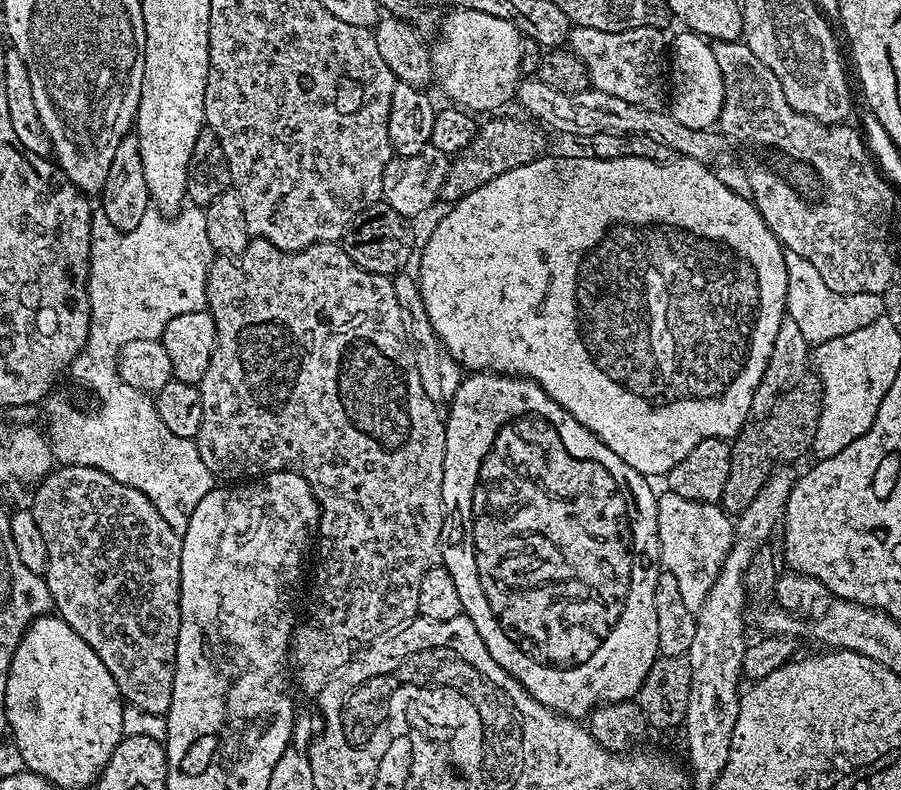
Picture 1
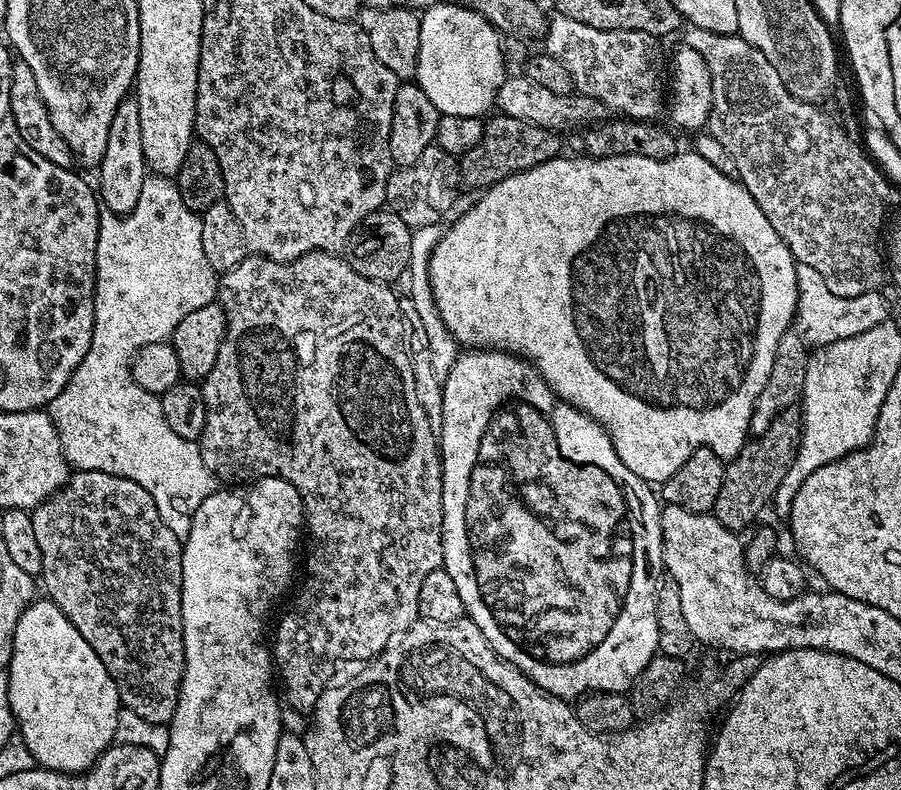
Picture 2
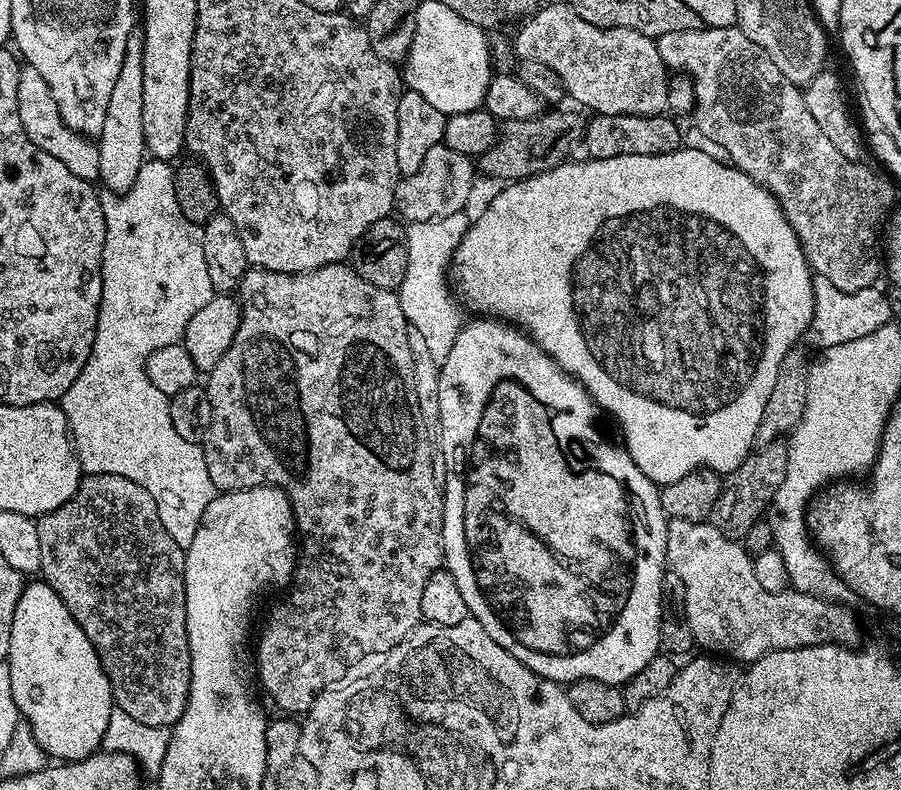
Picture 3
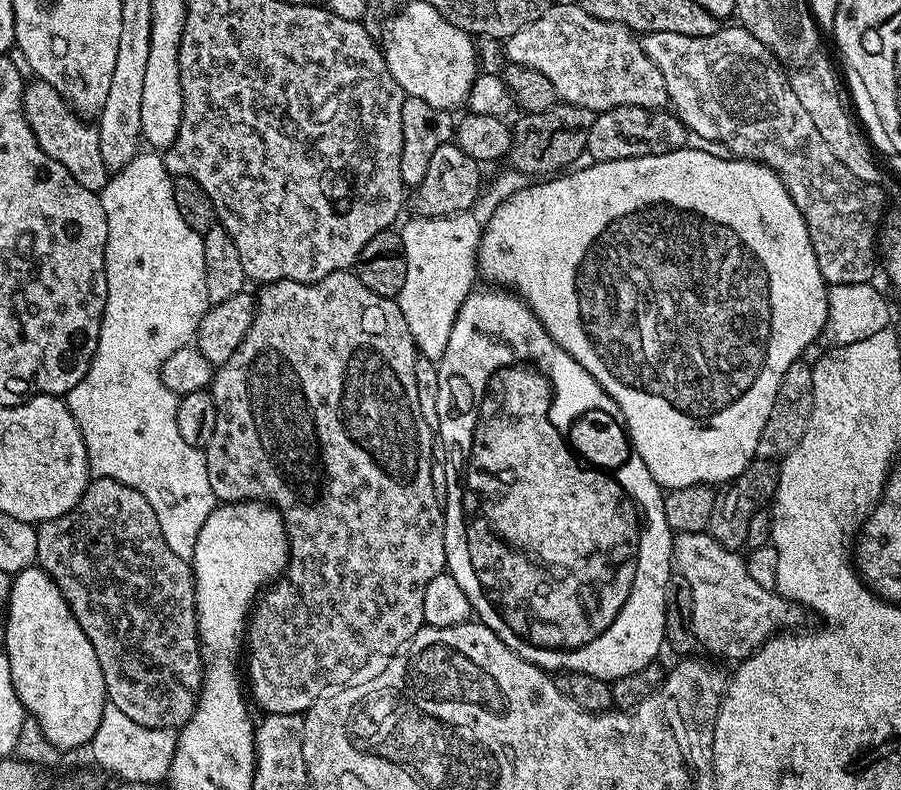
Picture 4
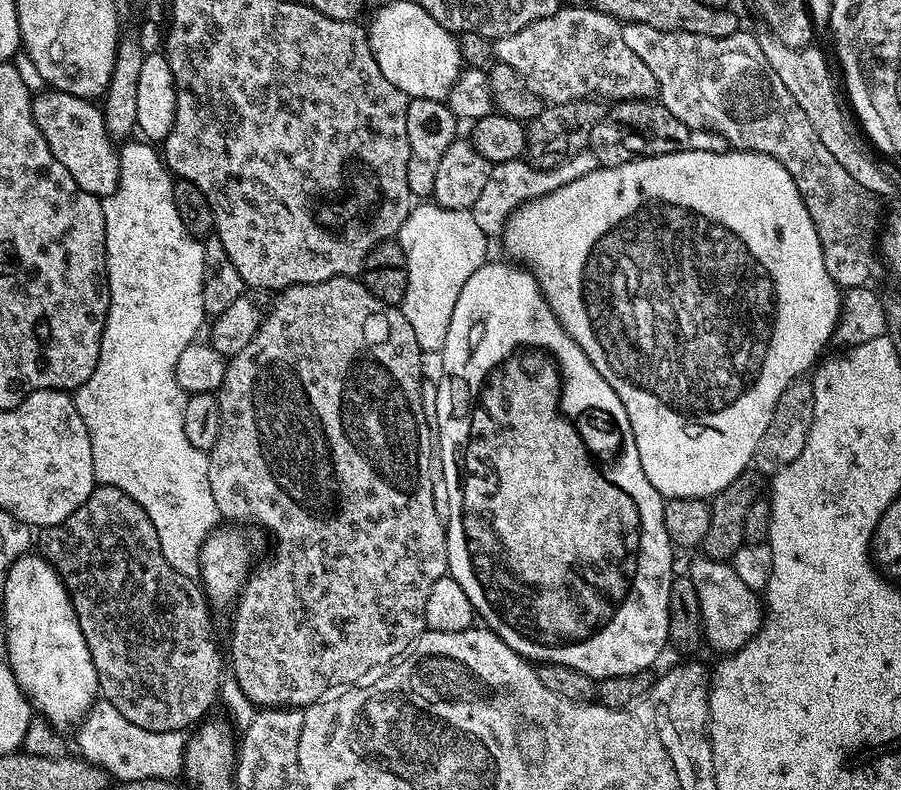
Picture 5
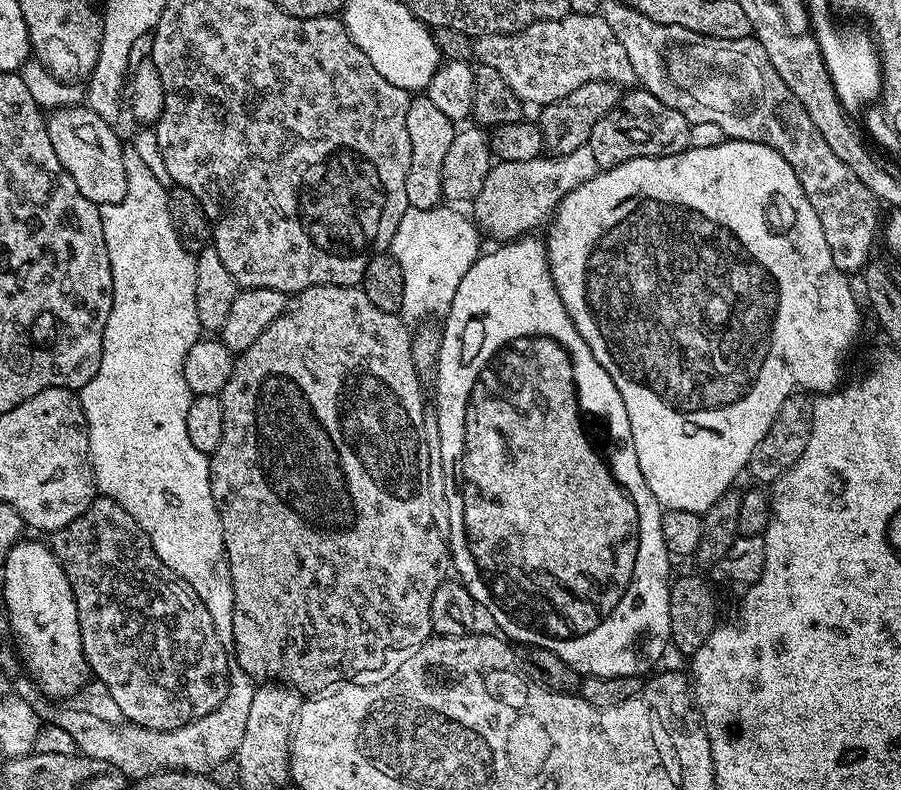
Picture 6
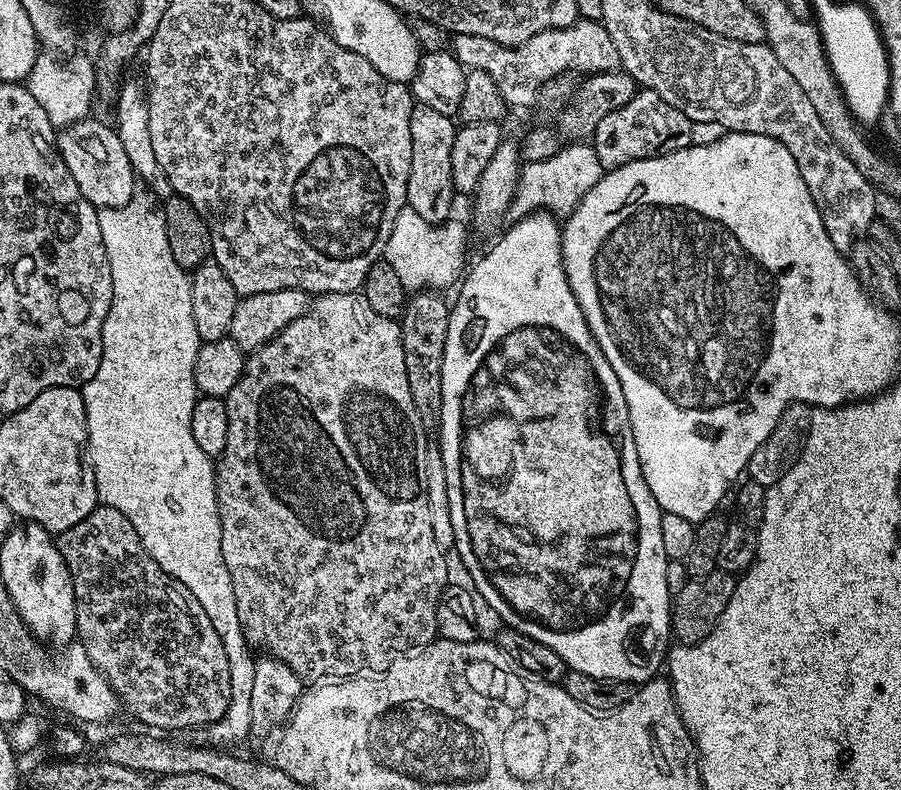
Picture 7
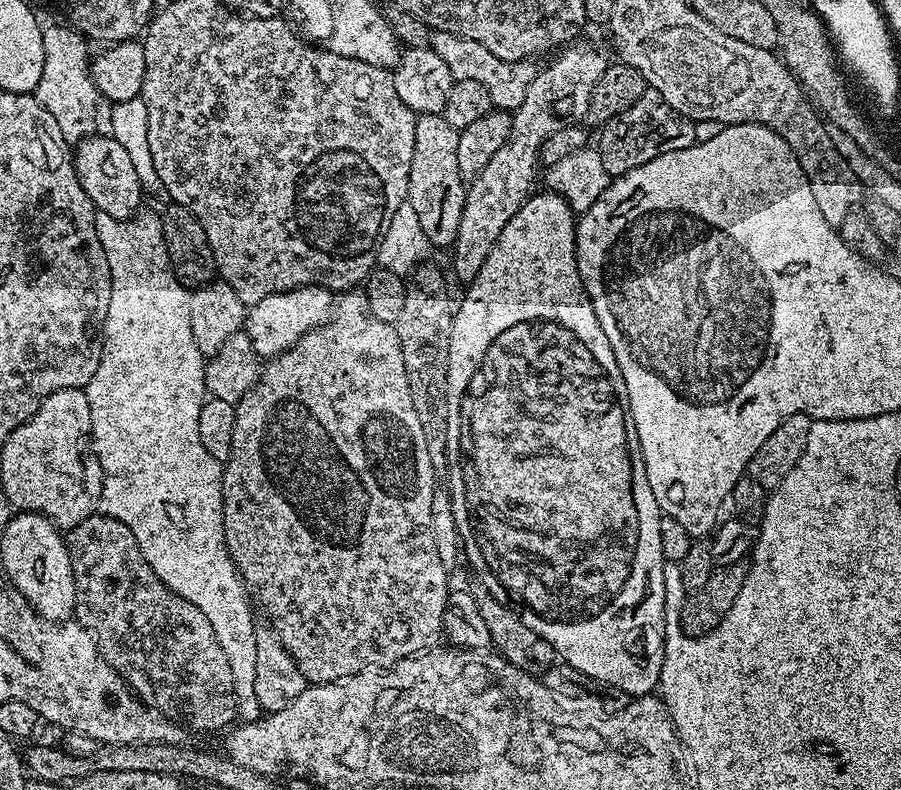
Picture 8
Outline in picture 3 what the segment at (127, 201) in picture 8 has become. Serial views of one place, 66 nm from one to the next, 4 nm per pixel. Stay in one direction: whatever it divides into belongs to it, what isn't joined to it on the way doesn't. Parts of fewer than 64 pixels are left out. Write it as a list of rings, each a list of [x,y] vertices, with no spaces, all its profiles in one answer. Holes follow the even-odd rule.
[[[25,63],[18,74],[18,118],[22,118],[22,130],[26,130],[26,138],[38,146],[38,150],[46,150],[70,170],[70,174],[78,174],[78,178],[89,182],[99,181],[98,147],[91,139],[80,136],[58,114],[58,104],[50,94],[50,86],[46,86],[46,78],[34,70],[34,66]]]

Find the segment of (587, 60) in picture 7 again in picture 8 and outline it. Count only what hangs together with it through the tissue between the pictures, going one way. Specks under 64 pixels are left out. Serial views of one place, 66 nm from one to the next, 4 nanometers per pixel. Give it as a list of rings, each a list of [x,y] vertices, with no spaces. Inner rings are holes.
[[[433,31],[430,47],[437,52],[442,62],[450,70],[453,81],[473,80],[486,86],[486,94],[490,94],[492,107],[496,110],[515,110],[522,106],[526,98],[526,90],[530,90],[530,82],[534,82],[538,68],[532,65],[531,59],[503,60],[498,54],[490,54],[482,42],[474,42],[470,38],[462,38],[458,34]]]

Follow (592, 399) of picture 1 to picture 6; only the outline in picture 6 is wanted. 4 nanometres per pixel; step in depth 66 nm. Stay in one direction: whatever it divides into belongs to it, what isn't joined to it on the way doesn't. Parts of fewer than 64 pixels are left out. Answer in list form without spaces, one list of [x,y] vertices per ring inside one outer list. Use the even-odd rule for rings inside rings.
[[[725,142],[705,149],[687,147],[673,156],[628,160],[617,168],[597,172],[590,182],[582,182],[582,186],[566,194],[552,213],[547,228],[548,269],[554,286],[578,334],[586,338],[586,346],[590,346],[594,358],[602,362],[602,370],[614,378],[622,402],[626,402],[638,466],[642,466],[642,478],[646,478],[646,486],[650,486],[661,509],[701,514],[710,510],[710,506],[735,485],[732,483],[736,475],[747,469],[750,454],[754,454],[758,442],[766,438],[766,430],[770,430],[782,402],[786,402],[791,392],[797,391],[799,386],[809,393],[823,394],[836,391],[841,383],[844,359],[860,336],[860,304],[852,293],[852,284],[848,281],[851,279],[834,266],[822,222],[812,214],[810,202],[804,199],[804,191],[796,182],[790,162],[786,162],[778,150],[762,142]]]

